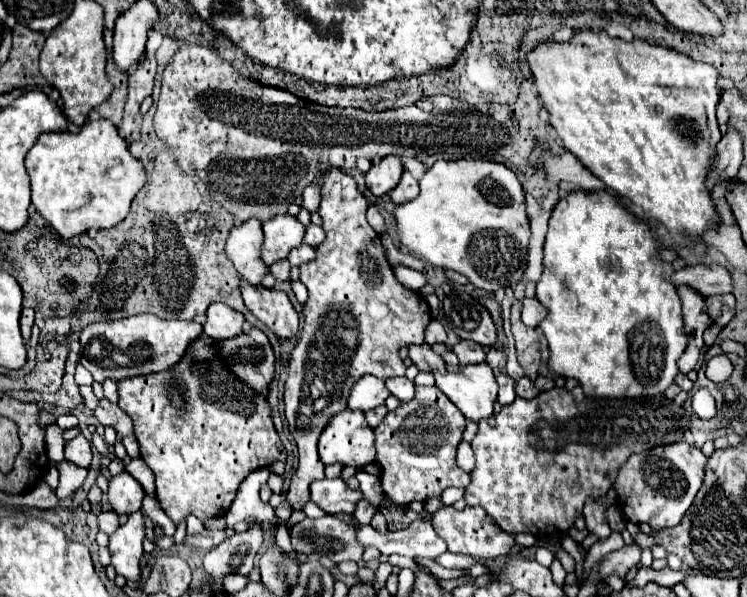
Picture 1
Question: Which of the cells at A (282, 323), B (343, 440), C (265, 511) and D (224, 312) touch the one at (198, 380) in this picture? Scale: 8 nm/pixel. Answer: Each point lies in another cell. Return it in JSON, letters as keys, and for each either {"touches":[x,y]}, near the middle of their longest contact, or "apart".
{"A":"apart","B":"apart","C":{"touches":[240,484]},"D":{"touches":[209,337]}}

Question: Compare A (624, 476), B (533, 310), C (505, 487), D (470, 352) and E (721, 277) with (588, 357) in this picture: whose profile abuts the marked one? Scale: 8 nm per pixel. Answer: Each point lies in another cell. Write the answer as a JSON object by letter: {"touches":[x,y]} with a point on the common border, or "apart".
{"A":"apart","B":{"touches":[544,307]},"C":{"touches":[616,398]},"D":"apart","E":{"touches":[671,281]}}

